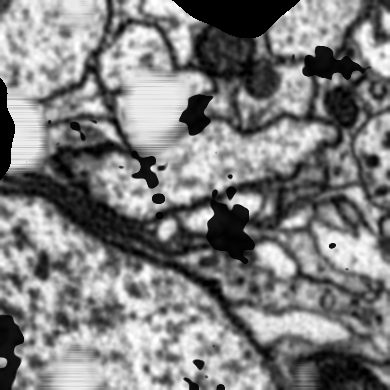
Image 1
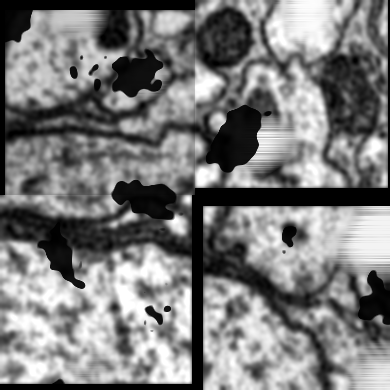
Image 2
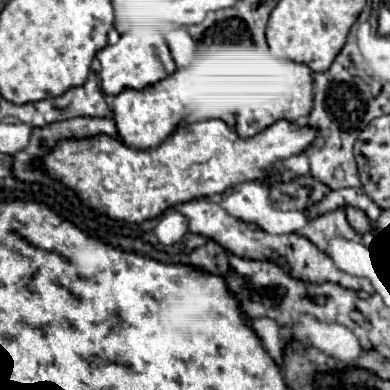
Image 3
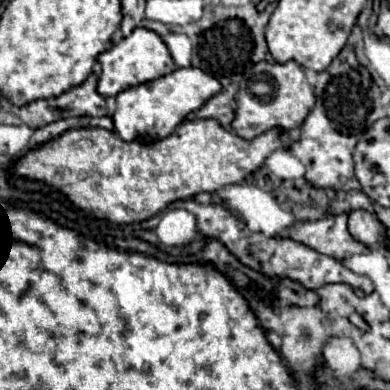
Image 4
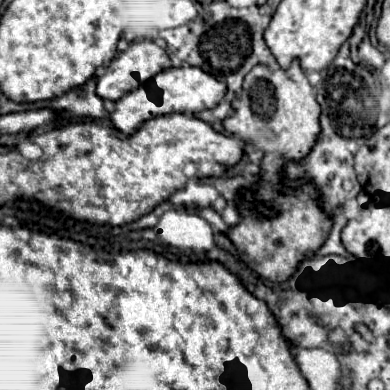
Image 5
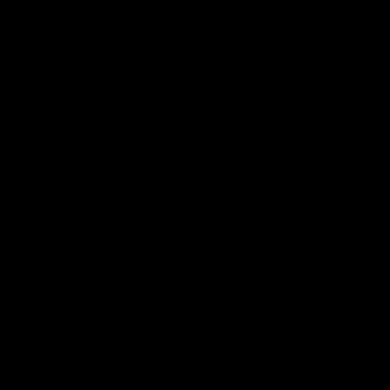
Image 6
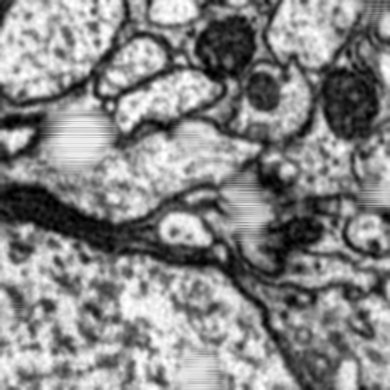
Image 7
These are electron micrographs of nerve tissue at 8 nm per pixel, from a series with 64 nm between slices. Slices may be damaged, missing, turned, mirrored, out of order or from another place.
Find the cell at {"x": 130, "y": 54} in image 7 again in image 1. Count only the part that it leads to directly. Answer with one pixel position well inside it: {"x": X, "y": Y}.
{"x": 140, "y": 57}

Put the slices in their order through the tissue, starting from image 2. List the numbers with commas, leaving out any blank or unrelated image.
2, 5, 7, 4, 3, 1

